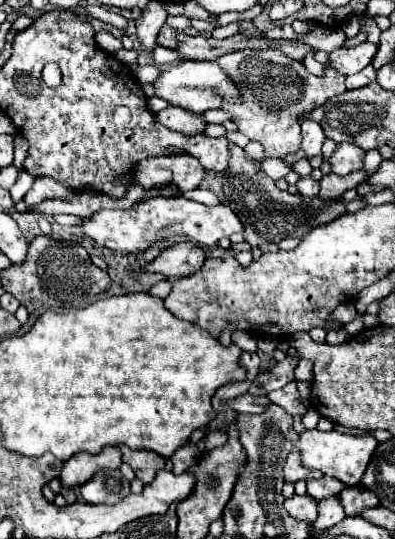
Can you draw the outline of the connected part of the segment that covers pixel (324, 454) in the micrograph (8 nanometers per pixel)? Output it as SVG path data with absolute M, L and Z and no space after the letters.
M304 430L300 434L300 440L294 444L298 446L302 464L308 470L320 470L326 476L338 478L346 486L356 486L360 484L360 478L364 476L364 470L378 446L378 440L374 436L352 436L352 434L342 434L336 430L330 430L330 432Z

